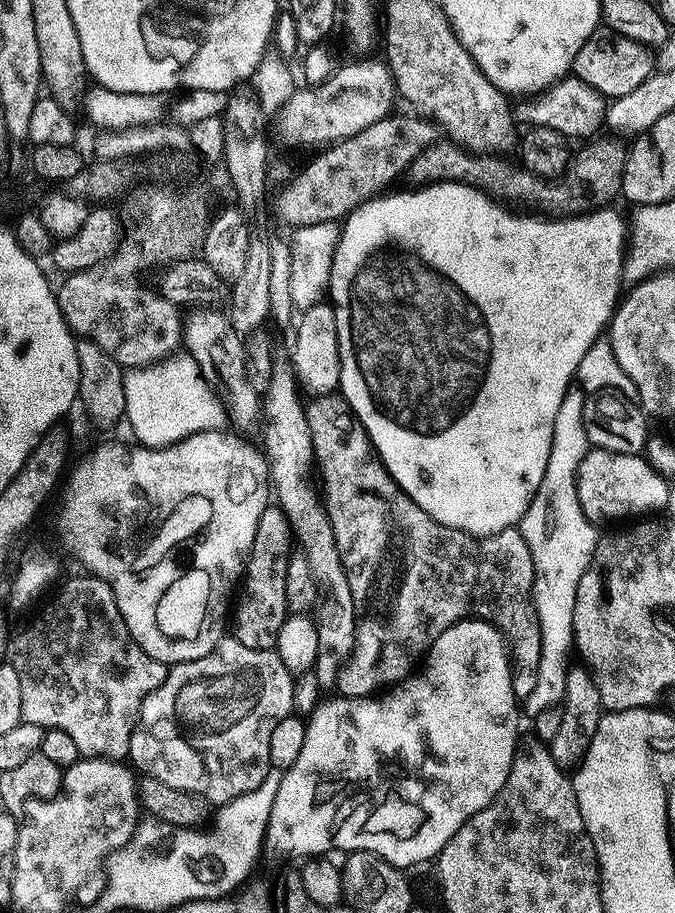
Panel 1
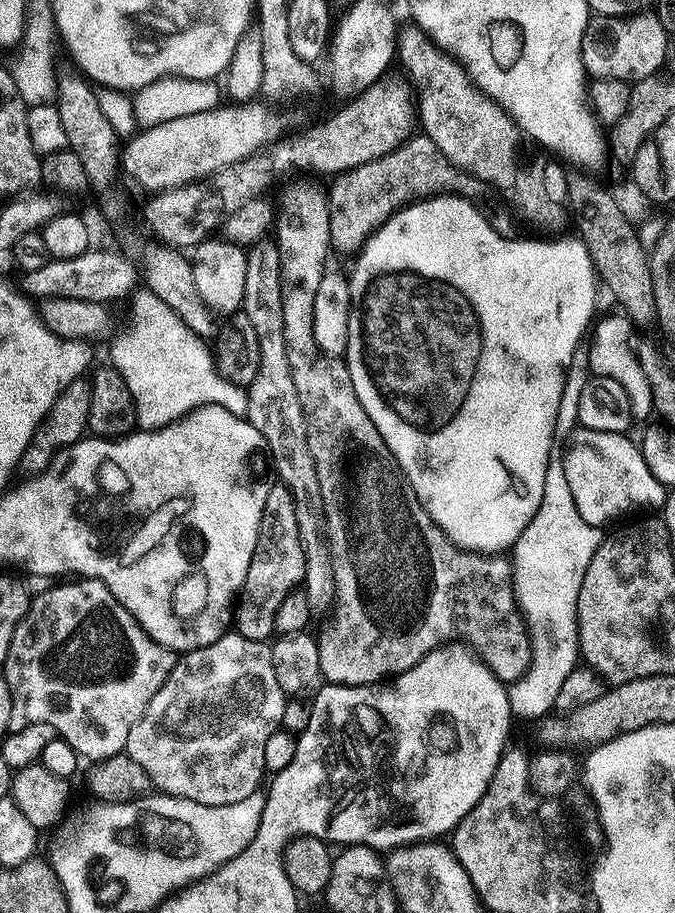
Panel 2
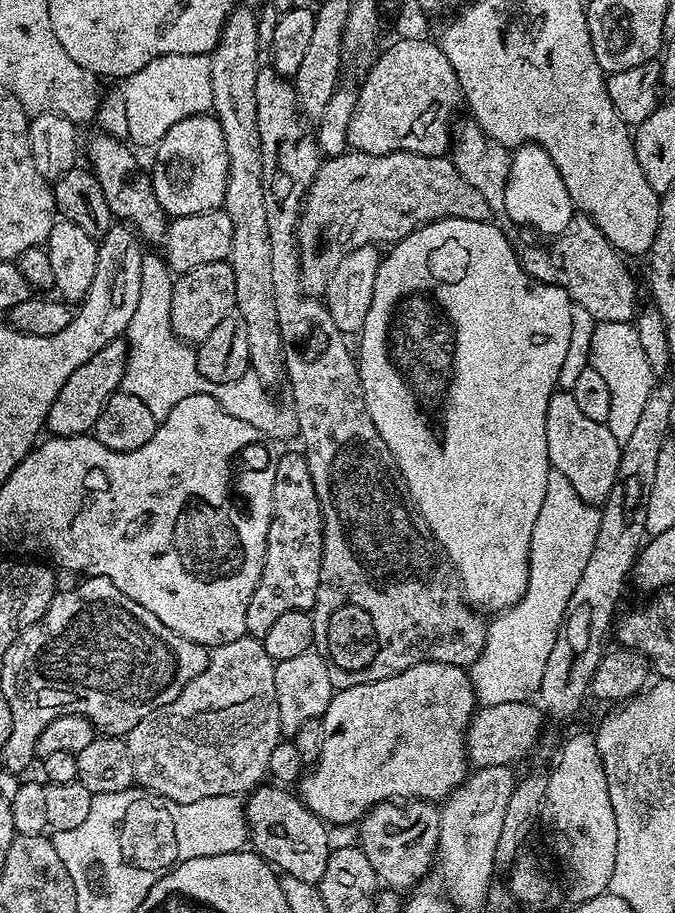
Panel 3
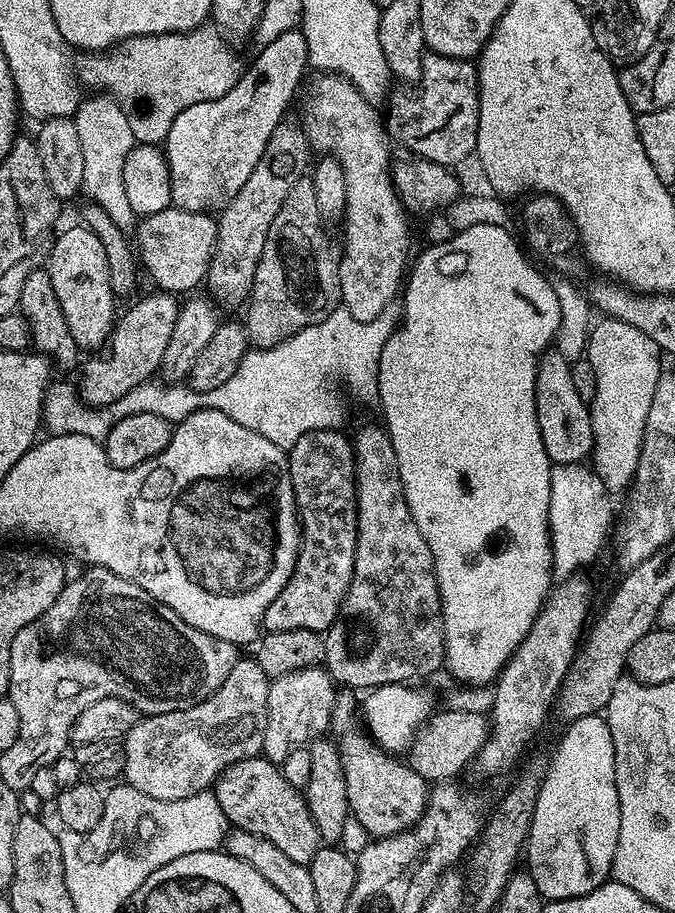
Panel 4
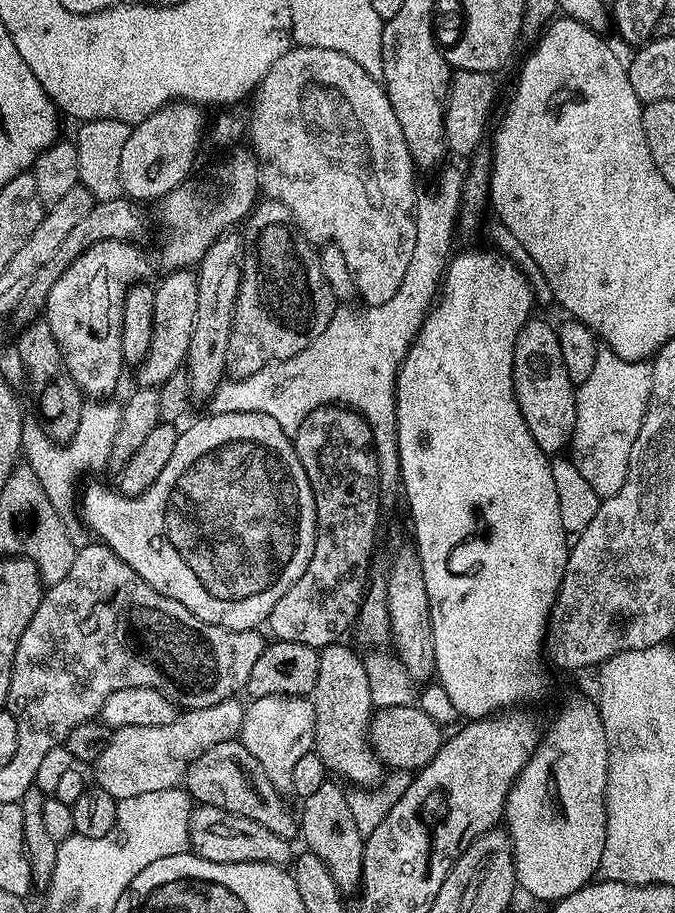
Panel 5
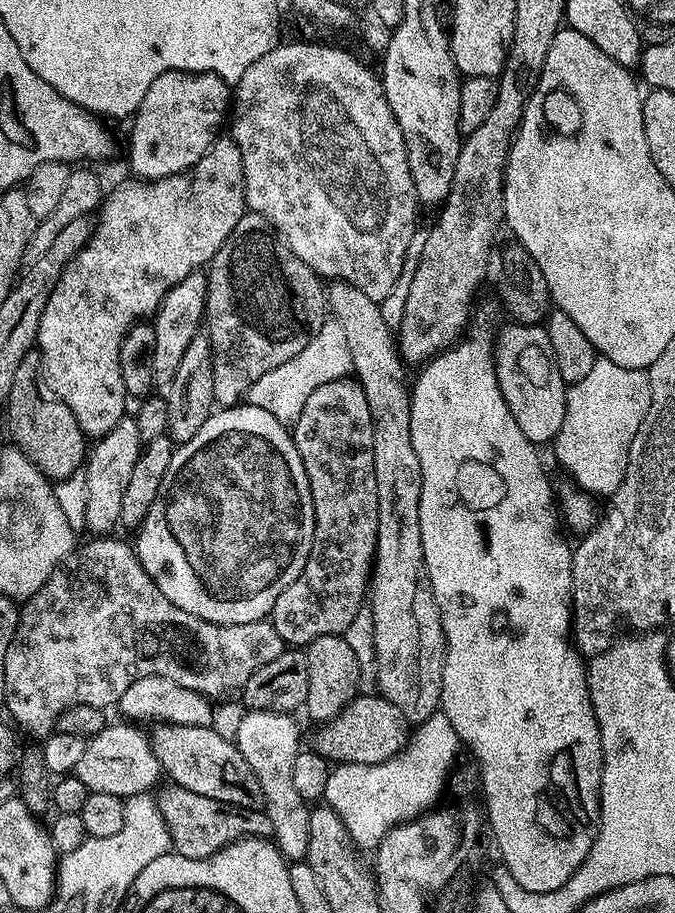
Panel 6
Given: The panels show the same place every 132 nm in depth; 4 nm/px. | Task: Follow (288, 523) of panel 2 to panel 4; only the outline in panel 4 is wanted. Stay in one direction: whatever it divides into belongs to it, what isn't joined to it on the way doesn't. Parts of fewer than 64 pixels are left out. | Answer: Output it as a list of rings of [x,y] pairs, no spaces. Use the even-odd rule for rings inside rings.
[[[323,428],[322,430],[307,432],[306,434],[302,434],[302,438],[298,438],[298,442],[294,442],[292,448],[287,449],[290,482],[294,490],[296,511],[302,529],[300,552],[296,556],[296,569],[290,574],[286,586],[282,586],[278,598],[274,598],[274,602],[270,602],[270,606],[266,610],[264,623],[262,625],[264,632],[277,632],[278,630],[314,630],[315,632],[323,634],[328,631],[329,626],[337,623],[338,617],[341,615],[344,595],[350,586],[350,578],[354,574],[354,554],[356,553],[356,453],[354,451],[353,441],[349,439],[349,437],[347,440],[342,433],[343,431],[334,428]]]

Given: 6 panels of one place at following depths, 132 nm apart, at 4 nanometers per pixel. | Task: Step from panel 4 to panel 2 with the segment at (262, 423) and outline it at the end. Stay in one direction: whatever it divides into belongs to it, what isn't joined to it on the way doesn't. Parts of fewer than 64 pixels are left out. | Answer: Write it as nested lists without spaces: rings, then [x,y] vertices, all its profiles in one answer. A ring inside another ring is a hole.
[[[147,286],[132,292],[132,313],[128,325],[112,344],[111,367],[122,374],[136,407],[136,422],[141,429],[155,430],[177,420],[199,404],[217,404],[230,414],[247,417],[248,393],[231,384],[215,370],[214,356],[205,337],[194,334],[178,316]]]

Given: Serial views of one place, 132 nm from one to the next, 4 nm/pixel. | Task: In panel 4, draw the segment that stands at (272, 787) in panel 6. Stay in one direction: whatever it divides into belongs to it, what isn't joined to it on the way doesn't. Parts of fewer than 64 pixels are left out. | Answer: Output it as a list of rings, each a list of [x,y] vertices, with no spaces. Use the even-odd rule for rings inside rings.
[[[323,666],[294,670],[294,674],[275,677],[268,686],[268,717],[263,755],[279,766],[293,746],[307,746],[321,739],[332,722],[332,706],[336,701],[337,685]]]

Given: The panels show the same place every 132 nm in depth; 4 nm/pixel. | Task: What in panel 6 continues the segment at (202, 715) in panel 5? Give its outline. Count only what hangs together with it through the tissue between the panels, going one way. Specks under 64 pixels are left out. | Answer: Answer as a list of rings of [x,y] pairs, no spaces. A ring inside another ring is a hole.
[[[112,723],[88,740],[74,774],[88,787],[89,792],[114,794],[125,798],[147,793],[147,788],[162,776],[160,763],[145,733],[143,736],[126,724]]]

